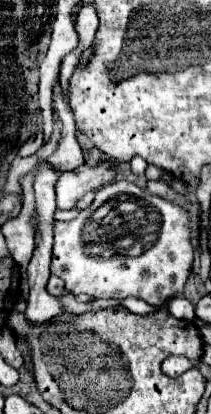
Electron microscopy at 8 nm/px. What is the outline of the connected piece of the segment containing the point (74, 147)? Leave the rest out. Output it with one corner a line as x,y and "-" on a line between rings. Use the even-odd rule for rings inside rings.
59,76
53,86
53,108
55,108
59,122
61,122
61,140
59,140
57,150
47,160
49,160
49,166
55,168
57,172
67,172
67,170
81,166
85,162
85,158
83,158
81,146
75,136
75,132
77,132
75,116
71,112
69,104
65,102
65,96
63,96
63,90
59,84

